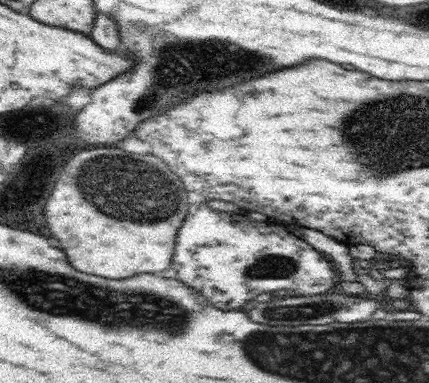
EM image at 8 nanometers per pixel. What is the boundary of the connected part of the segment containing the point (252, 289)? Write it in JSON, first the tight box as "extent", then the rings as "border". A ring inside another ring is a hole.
{"extent":[171,201,338,311],"border":[[[207,201],[195,203],[195,205],[191,203],[191,205],[189,205],[183,225],[181,225],[177,233],[173,255],[173,265],[171,265],[171,267],[177,271],[176,278],[179,281],[182,281],[185,285],[195,290],[199,290],[199,292],[201,292],[201,294],[203,294],[207,300],[211,301],[211,306],[217,309],[223,309],[223,311],[239,309],[239,307],[241,307],[241,305],[245,305],[247,301],[249,301],[249,303],[253,303],[253,299],[260,293],[279,291],[279,289],[289,289],[289,291],[293,291],[296,296],[312,296],[322,294],[333,290],[338,281],[337,271],[332,261],[327,260],[324,257],[323,252],[317,251],[303,238],[295,236],[290,228],[286,227],[285,225],[283,227],[281,225],[269,225],[265,218],[257,217],[255,215],[240,215],[238,212],[230,213],[217,210],[214,211],[213,209],[209,208]]]}

